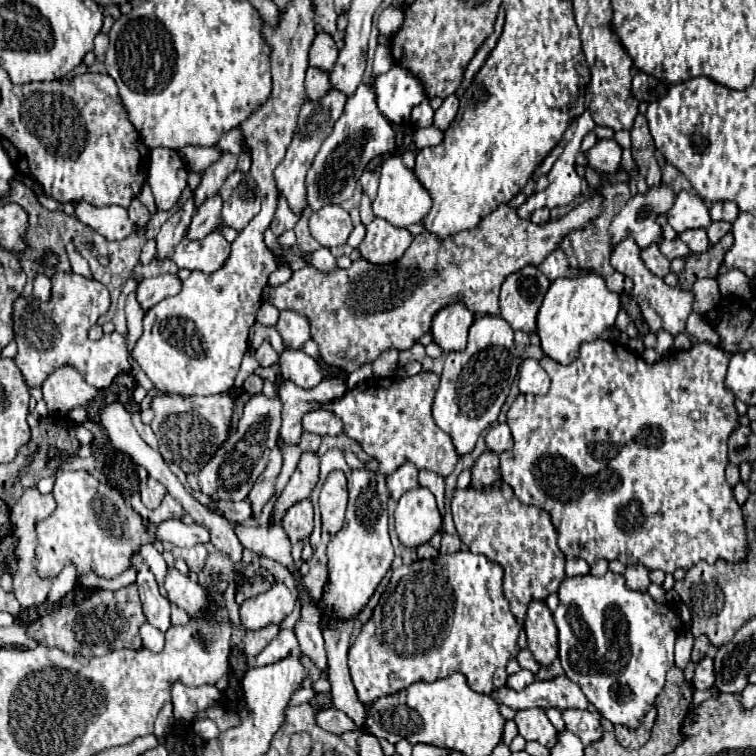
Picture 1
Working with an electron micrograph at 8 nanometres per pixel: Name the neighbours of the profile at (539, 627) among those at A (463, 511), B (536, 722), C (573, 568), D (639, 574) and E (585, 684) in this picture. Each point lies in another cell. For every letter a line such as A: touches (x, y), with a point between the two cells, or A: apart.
A: touches (528, 606)
B: apart
C: apart
D: apart
E: touches (557, 634)

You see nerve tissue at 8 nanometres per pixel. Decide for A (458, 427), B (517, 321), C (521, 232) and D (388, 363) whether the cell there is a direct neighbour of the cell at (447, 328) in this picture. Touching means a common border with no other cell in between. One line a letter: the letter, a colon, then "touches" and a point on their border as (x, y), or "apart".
A: touches (466, 340)
B: apart
C: touches (449, 305)
D: apart

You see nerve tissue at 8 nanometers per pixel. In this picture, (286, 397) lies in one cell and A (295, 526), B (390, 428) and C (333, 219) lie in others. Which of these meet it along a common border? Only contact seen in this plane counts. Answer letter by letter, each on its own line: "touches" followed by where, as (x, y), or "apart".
A: apart
B: touches (336, 398)
C: apart

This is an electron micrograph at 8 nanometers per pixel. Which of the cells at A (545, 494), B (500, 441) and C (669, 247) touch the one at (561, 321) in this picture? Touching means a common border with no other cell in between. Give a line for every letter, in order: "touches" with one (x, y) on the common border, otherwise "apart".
A: touches (576, 354)
B: apart
C: apart

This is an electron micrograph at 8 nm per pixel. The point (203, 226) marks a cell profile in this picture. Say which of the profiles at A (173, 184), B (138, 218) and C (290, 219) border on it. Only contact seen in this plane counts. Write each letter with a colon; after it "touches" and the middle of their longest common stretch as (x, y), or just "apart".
A: apart
B: apart
C: apart

